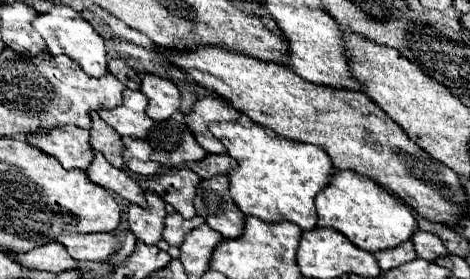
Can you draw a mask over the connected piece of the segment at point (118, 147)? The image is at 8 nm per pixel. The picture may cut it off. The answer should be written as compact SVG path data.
M90 112L92 116L92 128L90 128L90 144L94 150L102 152L104 158L116 166L116 168L124 168L124 158L122 158L122 136L112 130L106 122L102 122L102 118L98 116L98 112Z

